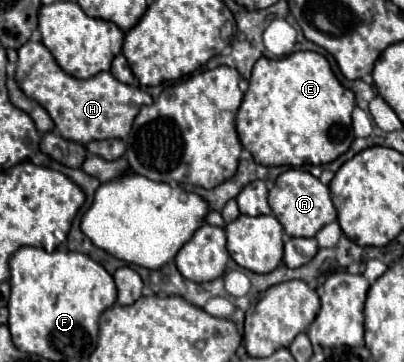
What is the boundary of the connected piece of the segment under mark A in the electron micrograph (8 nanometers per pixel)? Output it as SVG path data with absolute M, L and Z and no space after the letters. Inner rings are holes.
M302 169L284 171L268 193L272 215L280 221L286 235L290 237L314 237L324 225L336 221L336 209L332 205L328 185L320 183L314 175Z

